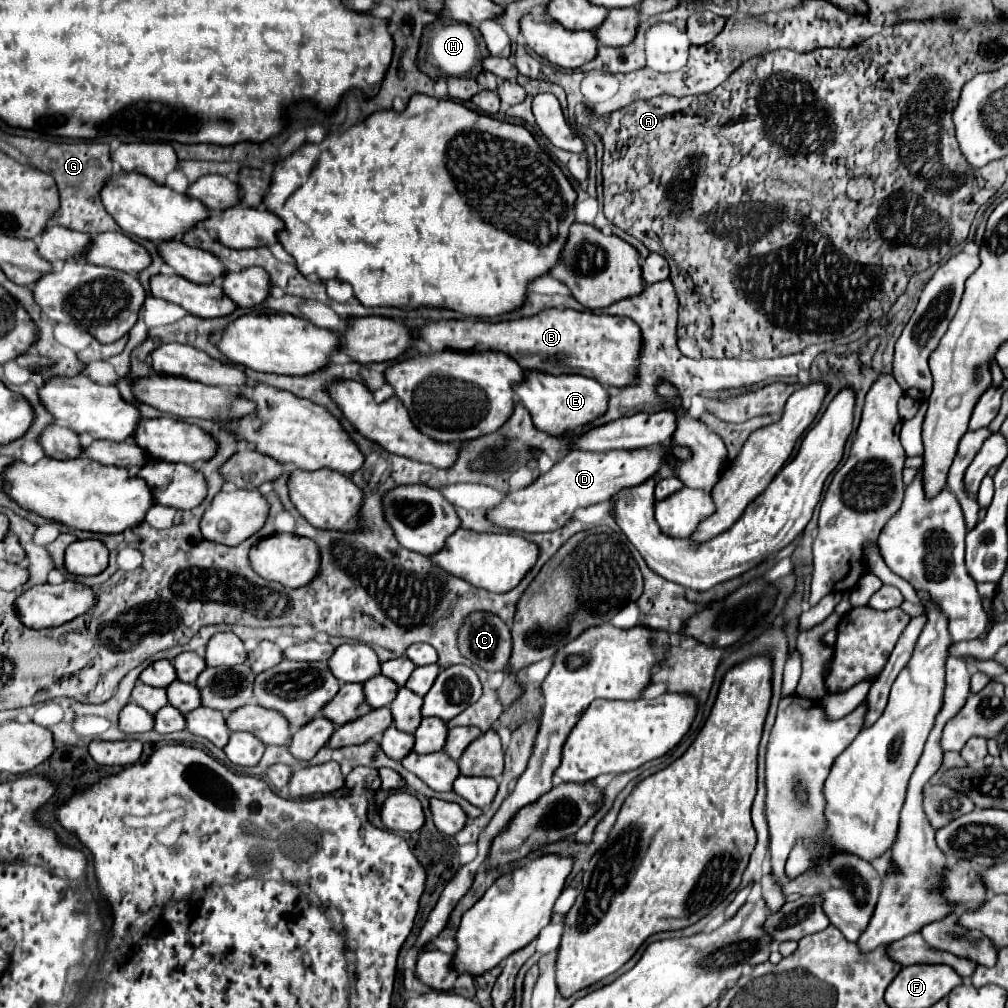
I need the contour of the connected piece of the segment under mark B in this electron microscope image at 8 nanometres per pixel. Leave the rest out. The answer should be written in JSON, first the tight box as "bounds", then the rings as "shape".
{"bounds":[417,309,643,387],"shape":[[[545,309],[539,315],[523,317],[515,321],[471,321],[451,319],[439,323],[427,323],[417,329],[417,339],[423,339],[431,351],[501,351],[513,357],[527,373],[541,371],[551,375],[583,375],[601,385],[629,387],[637,381],[639,357],[643,349],[641,329],[633,319],[597,315],[591,311],[575,309]]]}

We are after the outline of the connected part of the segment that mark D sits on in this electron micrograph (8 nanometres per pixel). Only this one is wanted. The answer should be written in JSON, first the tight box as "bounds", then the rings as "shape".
{"bounds":[489,445,691,533],"shape":[[[661,445],[659,451],[655,449],[619,449],[619,451],[605,451],[605,453],[591,453],[591,451],[571,451],[563,461],[559,461],[549,473],[541,475],[535,479],[527,489],[523,491],[509,491],[507,497],[503,499],[501,505],[489,511],[489,519],[497,523],[499,527],[511,529],[511,531],[527,531],[527,533],[537,533],[537,531],[555,531],[561,529],[567,521],[571,521],[575,509],[583,509],[595,503],[609,501],[613,495],[623,491],[625,487],[635,487],[645,483],[647,479],[655,477],[661,471],[661,465],[669,463],[669,459],[675,461],[687,461],[691,457],[691,451],[681,445]]]}

